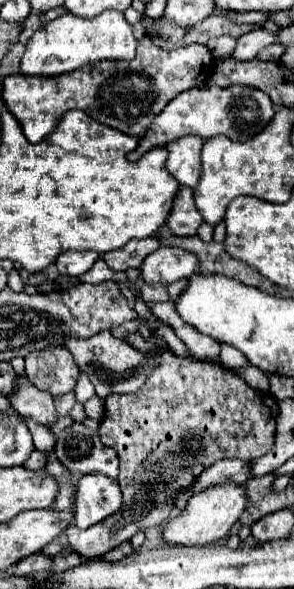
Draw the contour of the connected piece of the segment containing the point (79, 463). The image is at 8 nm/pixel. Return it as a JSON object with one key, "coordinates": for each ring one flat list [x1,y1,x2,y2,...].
{"coordinates":[[71,423,57,435,55,443,57,459,75,473,99,471,111,479,119,475,119,457,115,449,101,443,97,431,83,423]]}

